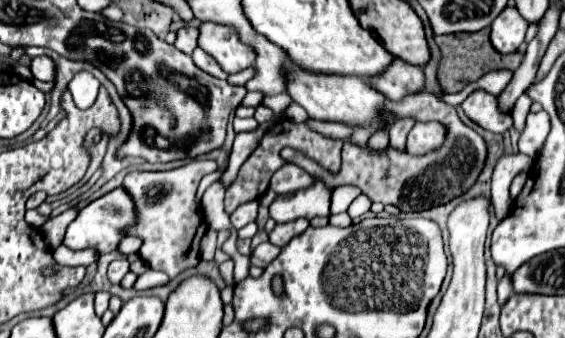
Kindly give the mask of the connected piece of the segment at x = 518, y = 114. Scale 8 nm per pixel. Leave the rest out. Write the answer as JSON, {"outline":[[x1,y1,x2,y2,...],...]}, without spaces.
{"outline":[[524,92,524,94,518,98,518,102,516,102,514,110,512,110,514,126,516,126,516,130,518,130,518,132,522,132,522,130,524,130,524,124,526,124,526,114,528,114,528,110,530,110,530,104,532,104,532,100,528,98,528,92]]}

